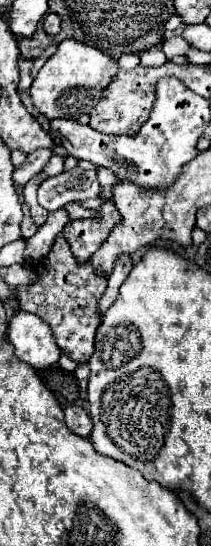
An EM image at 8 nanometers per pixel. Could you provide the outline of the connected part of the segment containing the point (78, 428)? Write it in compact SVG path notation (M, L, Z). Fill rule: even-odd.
M67 406L65 408L65 424L73 434L83 436L83 438L87 438L93 430L93 422L83 406Z

